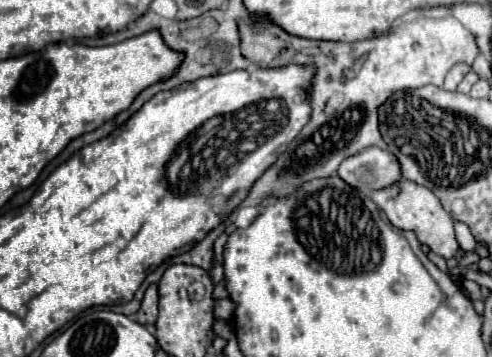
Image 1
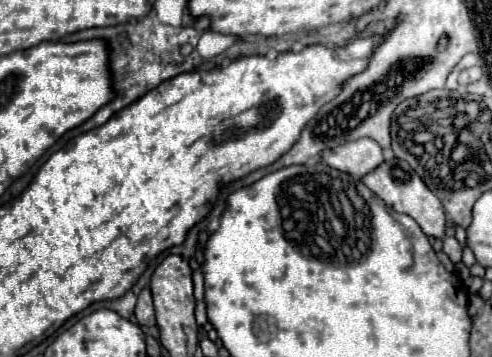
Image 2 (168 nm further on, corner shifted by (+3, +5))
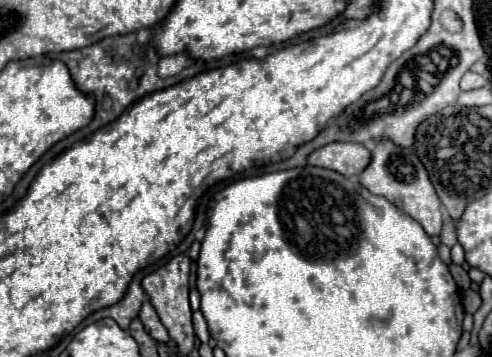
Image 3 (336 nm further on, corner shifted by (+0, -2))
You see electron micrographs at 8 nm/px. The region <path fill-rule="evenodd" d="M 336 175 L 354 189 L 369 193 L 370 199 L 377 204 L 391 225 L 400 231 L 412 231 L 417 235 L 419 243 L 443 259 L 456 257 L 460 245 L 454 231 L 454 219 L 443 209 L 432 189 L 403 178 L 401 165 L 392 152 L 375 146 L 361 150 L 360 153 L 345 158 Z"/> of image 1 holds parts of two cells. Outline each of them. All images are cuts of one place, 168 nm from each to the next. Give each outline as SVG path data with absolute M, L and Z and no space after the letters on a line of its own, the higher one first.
M375 146L345 158L336 175L347 185L366 193L385 189L403 179L397 157L387 149Z
M401 179L397 183L385 189L378 189L369 193L380 211L385 214L385 218L400 231L412 231L417 235L419 243L429 247L430 251L437 253L443 259L451 259L456 257L459 251L459 243L457 243L454 231L454 219L449 213L443 209L441 202L434 195L432 189L427 189L423 185L417 185L414 181Z

